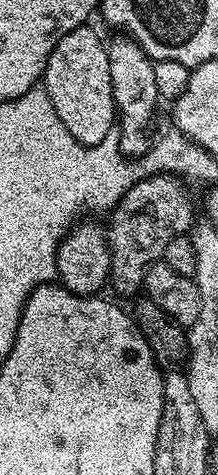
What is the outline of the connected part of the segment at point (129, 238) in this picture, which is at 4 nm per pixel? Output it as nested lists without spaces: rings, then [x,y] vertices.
[[[159,173],[152,177],[145,177],[141,181],[136,181],[125,193],[125,196],[113,206],[111,210],[113,218],[107,221],[109,255],[111,257],[109,279],[112,288],[117,288],[121,293],[133,293],[136,289],[138,292],[145,284],[147,271],[154,263],[164,258],[167,243],[171,243],[173,237],[188,234],[194,228],[193,205],[189,202],[184,187],[186,188],[176,176]]]

